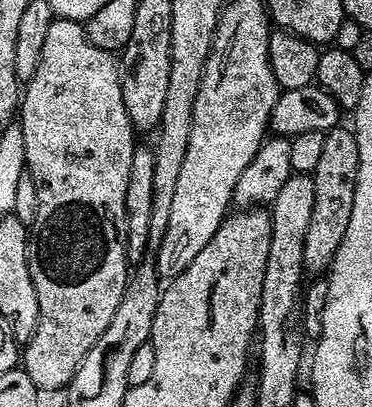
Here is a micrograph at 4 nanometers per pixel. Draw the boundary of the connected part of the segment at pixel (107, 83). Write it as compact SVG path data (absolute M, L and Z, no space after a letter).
M54 17L51 29L47 32L43 43L43 53L39 56L39 68L35 68L35 76L31 76L31 80L24 83L23 93L19 98L19 125L23 132L25 169L34 178L35 188L38 190L38 211L35 212L34 222L31 225L29 271L39 300L39 324L35 324L35 332L31 336L31 340L24 343L23 368L27 372L27 376L31 376L31 384L35 384L38 391L64 391L75 376L79 364L83 364L83 356L87 356L87 352L91 352L91 344L95 344L95 340L99 340L99 336L103 336L107 324L111 324L112 318L115 317L115 308L119 308L119 300L123 300L123 292L126 284L129 283L131 273L131 263L125 257L127 220L123 200L127 197L127 172L131 172L135 131L127 116L127 108L123 108L121 67L118 59L108 50L95 48L95 44L91 44L91 40L87 40L87 32L82 23Z

